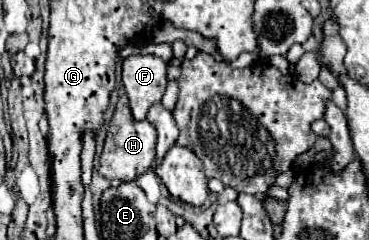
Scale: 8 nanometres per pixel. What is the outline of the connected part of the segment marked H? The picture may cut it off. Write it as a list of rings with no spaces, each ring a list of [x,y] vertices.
[[[125,95],[119,97],[115,115],[111,119],[107,137],[105,137],[105,147],[101,153],[101,165],[99,165],[99,175],[105,179],[121,179],[121,181],[133,181],[141,173],[145,173],[153,161],[155,161],[155,141],[157,141],[157,131],[149,121],[135,121],[129,109],[129,101]]]

